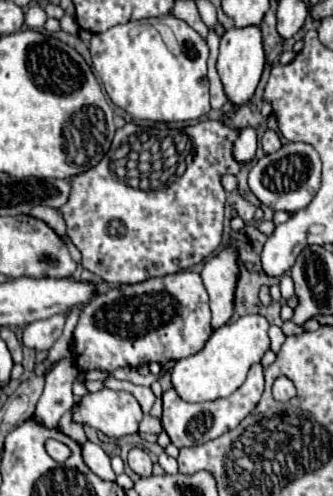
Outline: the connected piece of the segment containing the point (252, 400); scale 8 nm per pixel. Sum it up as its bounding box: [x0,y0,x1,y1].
[162,364,264,448]

